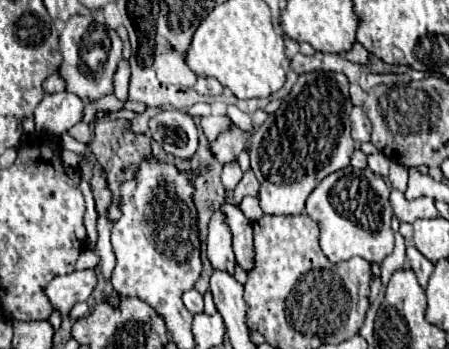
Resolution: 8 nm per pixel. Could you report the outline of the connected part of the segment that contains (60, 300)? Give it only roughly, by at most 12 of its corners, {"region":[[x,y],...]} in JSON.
{"region":[[95,269],[55,277],[47,297],[61,313],[87,301],[97,285]]}

